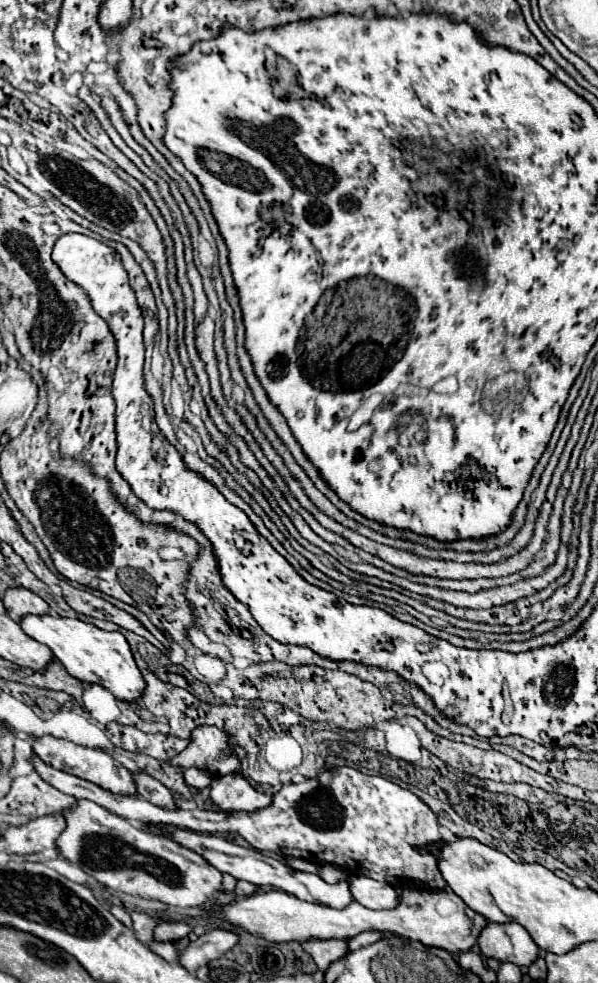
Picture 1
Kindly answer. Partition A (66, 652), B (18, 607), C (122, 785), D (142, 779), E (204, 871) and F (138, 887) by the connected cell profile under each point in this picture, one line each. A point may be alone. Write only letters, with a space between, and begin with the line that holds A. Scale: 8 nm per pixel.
A
B
C
D
E F

